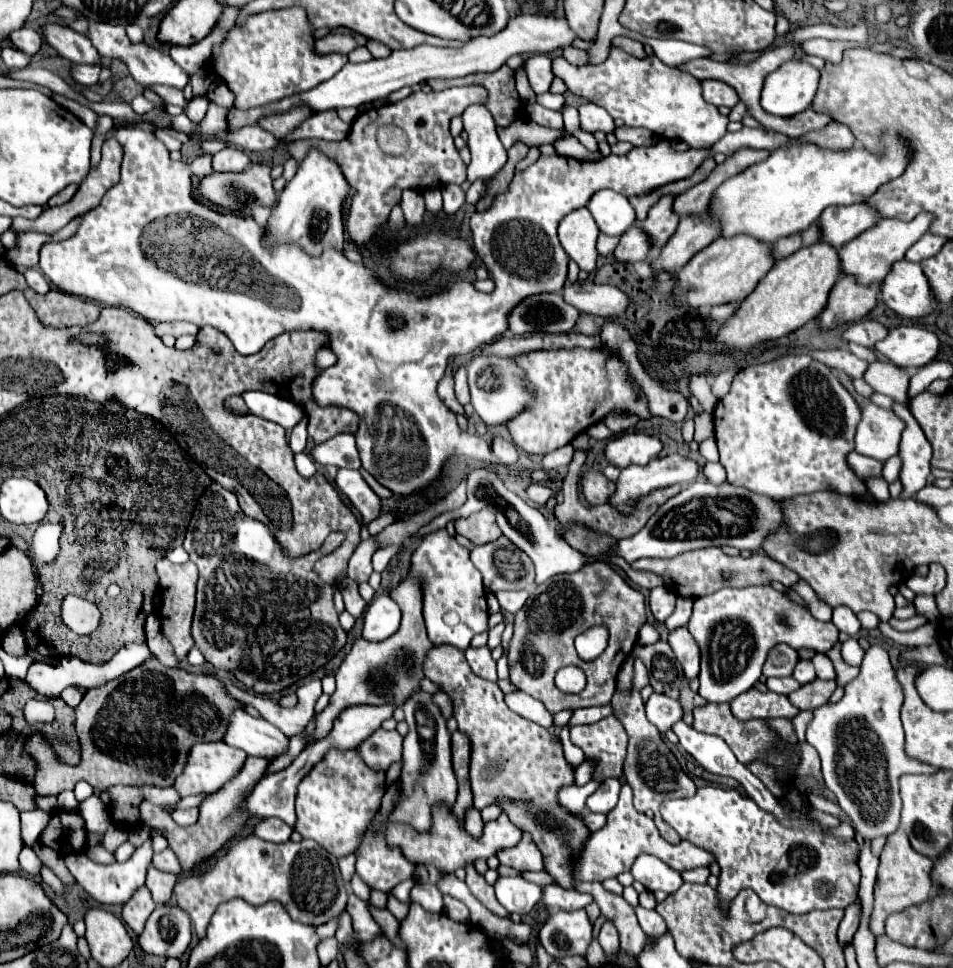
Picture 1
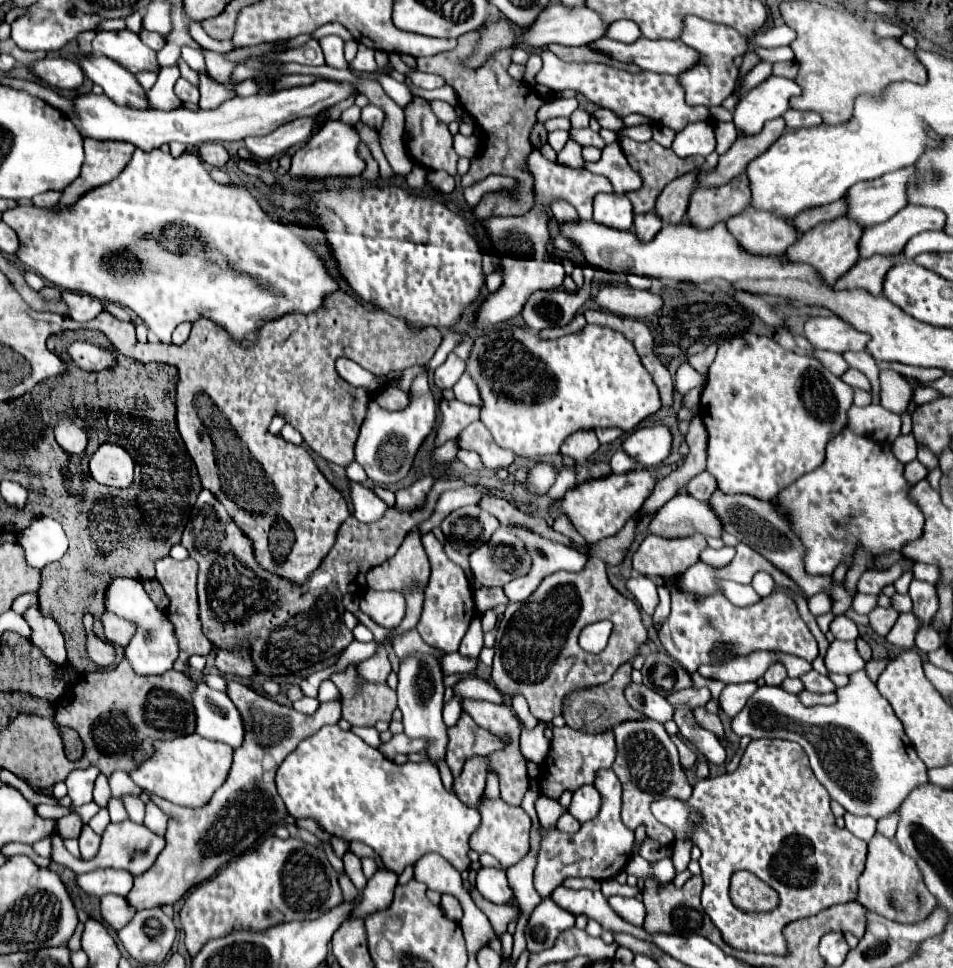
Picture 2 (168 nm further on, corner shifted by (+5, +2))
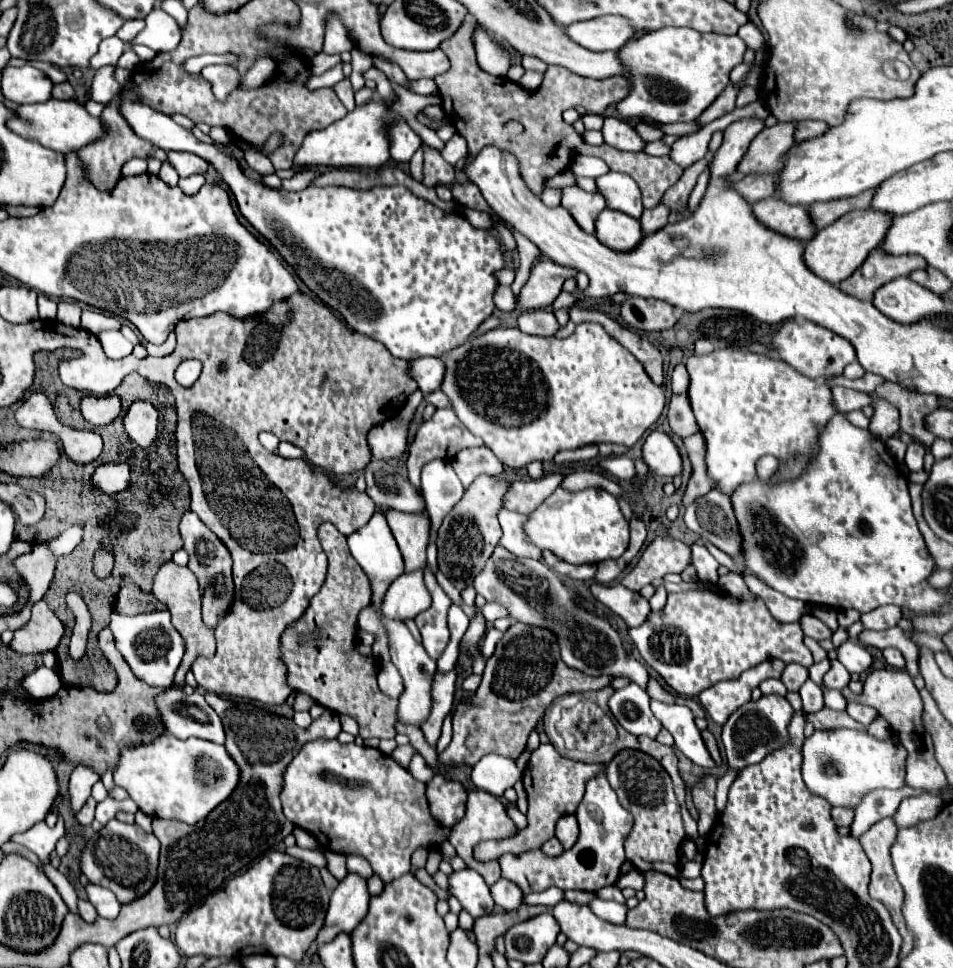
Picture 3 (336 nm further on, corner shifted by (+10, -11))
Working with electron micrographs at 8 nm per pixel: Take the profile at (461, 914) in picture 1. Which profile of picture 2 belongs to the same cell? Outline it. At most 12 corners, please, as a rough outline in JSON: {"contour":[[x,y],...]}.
{"contour":[[442,895],[440,907],[452,921],[462,919],[456,897]]}

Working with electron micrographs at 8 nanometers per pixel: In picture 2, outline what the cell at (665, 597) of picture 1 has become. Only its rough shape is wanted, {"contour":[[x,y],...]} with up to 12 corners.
{"contour":[[648,577],[626,581],[640,607],[652,615],[658,605],[656,585]]}

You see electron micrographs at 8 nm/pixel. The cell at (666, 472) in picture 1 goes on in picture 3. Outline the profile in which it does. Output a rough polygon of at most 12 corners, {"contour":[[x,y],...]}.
{"contour":[[557,488],[531,544],[569,564],[619,558],[629,524],[603,488]]}

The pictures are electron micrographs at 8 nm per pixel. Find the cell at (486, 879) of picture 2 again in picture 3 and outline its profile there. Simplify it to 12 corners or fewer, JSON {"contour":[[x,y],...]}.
{"contour":[[451,872],[449,896],[473,918],[493,910],[495,902],[481,874]]}

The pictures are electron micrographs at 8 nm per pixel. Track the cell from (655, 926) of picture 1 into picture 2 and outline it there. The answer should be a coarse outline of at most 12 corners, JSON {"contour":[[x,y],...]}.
{"contour":[[610,897],[610,907],[630,925],[644,927],[644,903]]}

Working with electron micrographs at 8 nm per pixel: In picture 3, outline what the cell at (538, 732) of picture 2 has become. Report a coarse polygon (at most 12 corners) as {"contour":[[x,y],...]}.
{"contour":[[483,756],[471,772],[477,788],[493,796],[521,780],[515,762]]}

